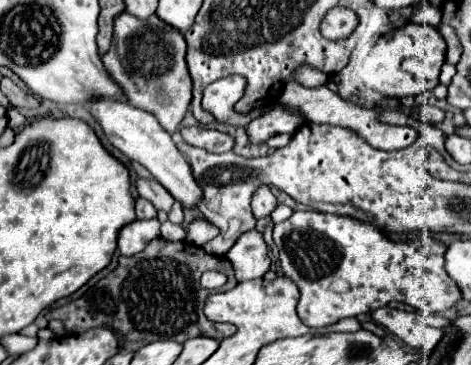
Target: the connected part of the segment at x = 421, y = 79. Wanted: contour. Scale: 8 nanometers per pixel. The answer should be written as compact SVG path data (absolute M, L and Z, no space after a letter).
M409 22L397 28L393 34L385 34L379 38L379 42L373 46L371 54L361 66L359 80L367 88L377 90L385 96L403 98L421 94L439 84L439 72L445 62L445 50L447 44L435 26Z

